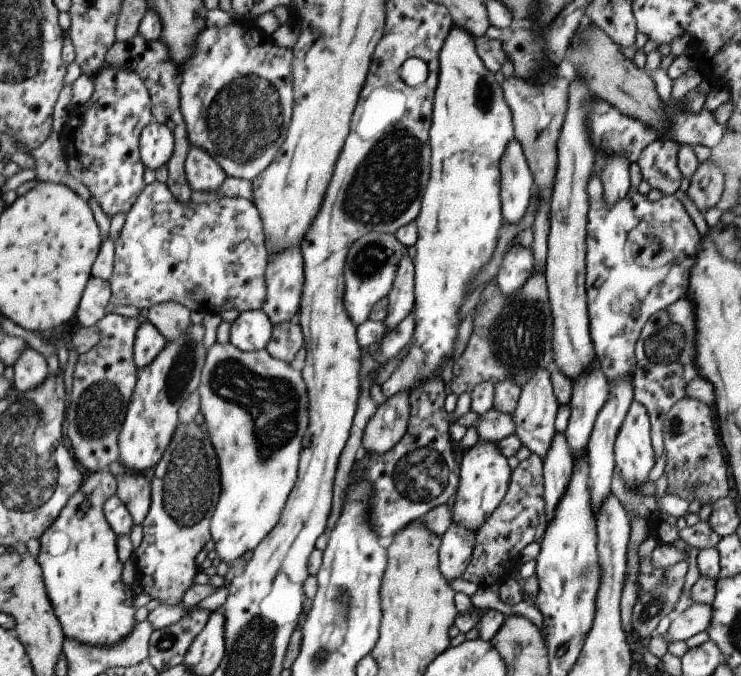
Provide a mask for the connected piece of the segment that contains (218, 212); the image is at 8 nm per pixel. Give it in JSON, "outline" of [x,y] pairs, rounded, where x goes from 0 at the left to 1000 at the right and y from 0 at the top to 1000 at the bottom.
{"outline":[[[212,266],[194,275],[194,280],[185,288],[185,296],[175,305],[169,315],[167,331],[163,336],[162,346],[154,357],[152,365],[152,396],[146,419],[148,423],[147,447],[152,453],[182,453],[186,459],[201,456],[205,450],[233,445],[251,453],[262,469],[274,463],[298,464],[302,459],[314,457],[320,462],[351,457],[354,454],[359,420],[356,416],[356,396],[362,376],[356,362],[356,346],[352,334],[352,324],[348,311],[341,305],[337,296],[329,293],[296,291],[283,297],[271,300],[258,299],[243,300],[233,293],[223,271]]]}

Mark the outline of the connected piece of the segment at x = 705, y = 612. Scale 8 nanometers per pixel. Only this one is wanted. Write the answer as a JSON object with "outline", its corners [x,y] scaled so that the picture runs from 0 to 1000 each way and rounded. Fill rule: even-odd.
{"outline":[[[933,891],[918,908],[904,919],[900,933],[893,941],[899,951],[926,948],[937,938],[951,933],[961,913],[957,895]]]}

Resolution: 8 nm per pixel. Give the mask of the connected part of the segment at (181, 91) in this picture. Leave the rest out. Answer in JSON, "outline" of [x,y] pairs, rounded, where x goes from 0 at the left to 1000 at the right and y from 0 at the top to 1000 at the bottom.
{"outline":[[[324,30],[324,33],[298,41],[277,40],[265,53],[265,59],[262,61],[262,78],[242,98],[244,104],[242,104],[242,108],[239,109],[240,152],[256,216],[274,220],[282,231],[286,231],[306,262],[339,268],[363,243],[363,240],[367,238],[377,214],[382,210],[383,195],[391,179],[395,157],[393,92],[394,80],[390,72],[374,70],[368,64],[366,52],[362,52],[355,44],[350,43],[339,30]]]}

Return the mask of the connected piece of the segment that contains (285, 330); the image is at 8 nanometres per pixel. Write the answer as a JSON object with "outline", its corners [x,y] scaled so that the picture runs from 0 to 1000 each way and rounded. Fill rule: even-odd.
{"outline":[[[385,475],[368,481],[358,518],[370,530],[393,536],[397,524],[408,513],[408,491],[401,476]]]}

